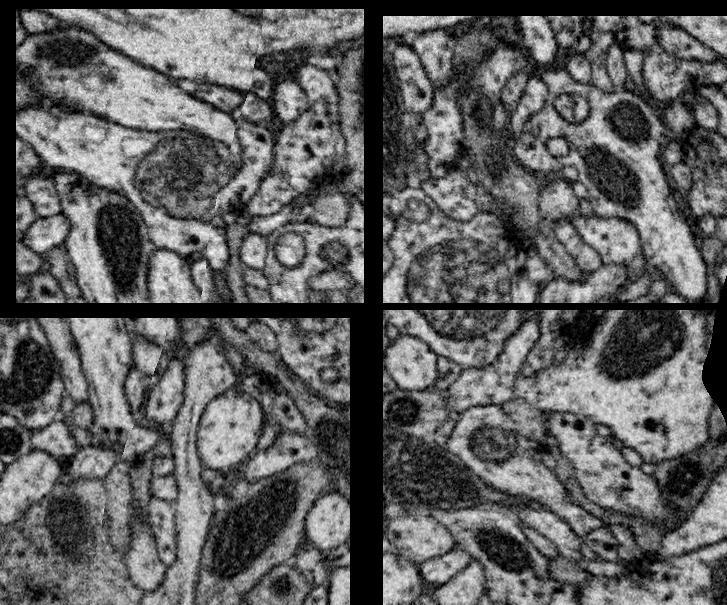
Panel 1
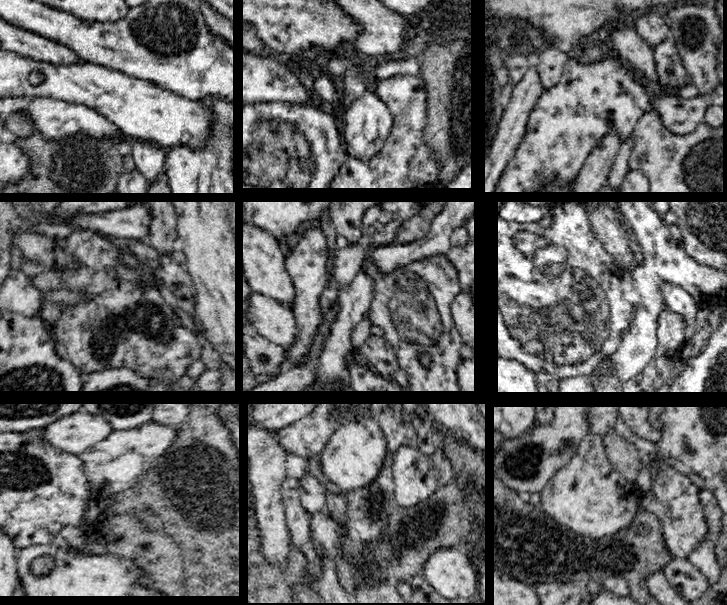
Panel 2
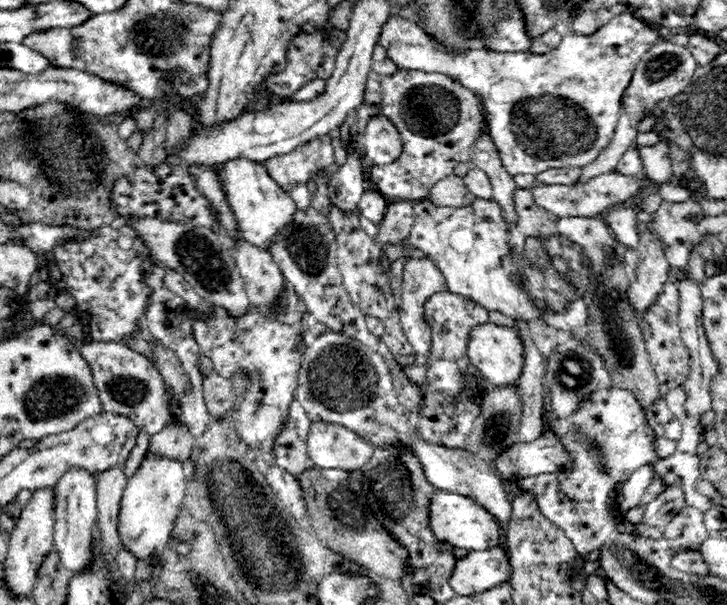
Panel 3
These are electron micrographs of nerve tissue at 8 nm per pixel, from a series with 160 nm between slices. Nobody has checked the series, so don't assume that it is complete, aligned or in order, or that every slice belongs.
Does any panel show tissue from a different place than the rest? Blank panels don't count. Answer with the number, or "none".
none

